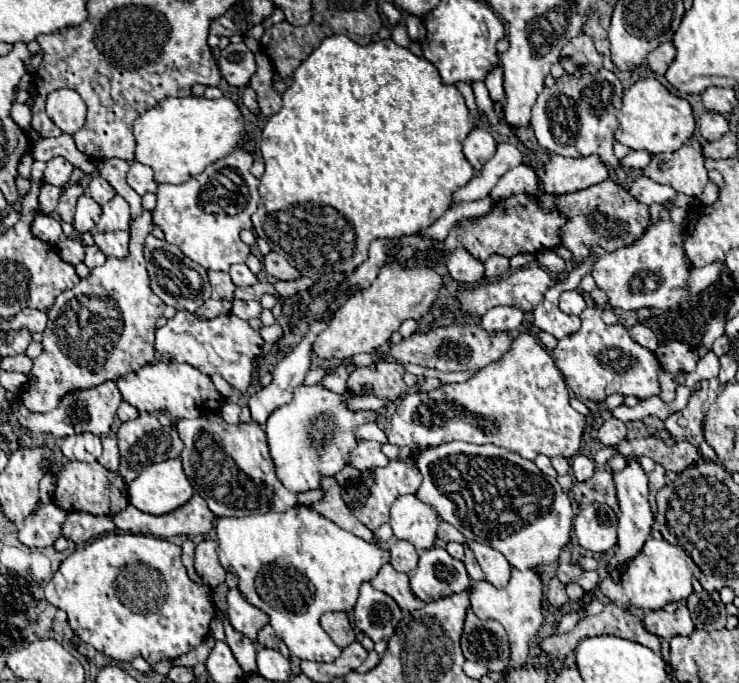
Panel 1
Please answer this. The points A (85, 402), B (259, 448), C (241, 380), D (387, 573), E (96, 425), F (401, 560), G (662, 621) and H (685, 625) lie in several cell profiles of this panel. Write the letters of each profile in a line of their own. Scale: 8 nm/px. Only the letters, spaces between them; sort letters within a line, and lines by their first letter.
A E
B
C
D
F
G H

